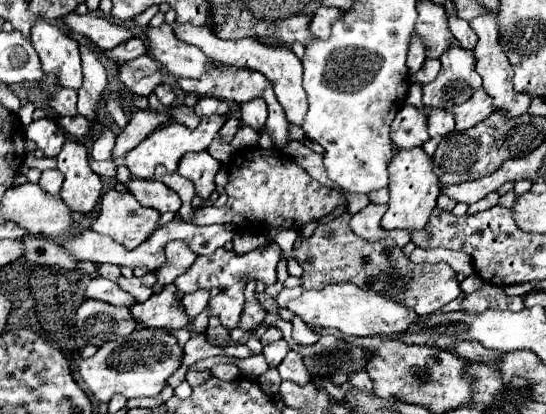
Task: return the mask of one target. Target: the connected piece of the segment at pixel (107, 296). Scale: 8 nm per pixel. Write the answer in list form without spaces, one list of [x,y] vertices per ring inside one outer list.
[[[95,277],[89,281],[85,289],[85,299],[97,299],[111,305],[127,305],[127,307],[135,303],[135,299],[129,293],[125,293],[123,289],[119,289],[117,283],[105,277]]]

